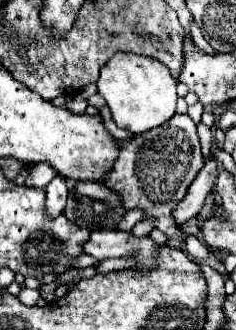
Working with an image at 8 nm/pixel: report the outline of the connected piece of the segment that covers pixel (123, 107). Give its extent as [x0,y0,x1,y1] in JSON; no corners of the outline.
[98,54,178,134]

